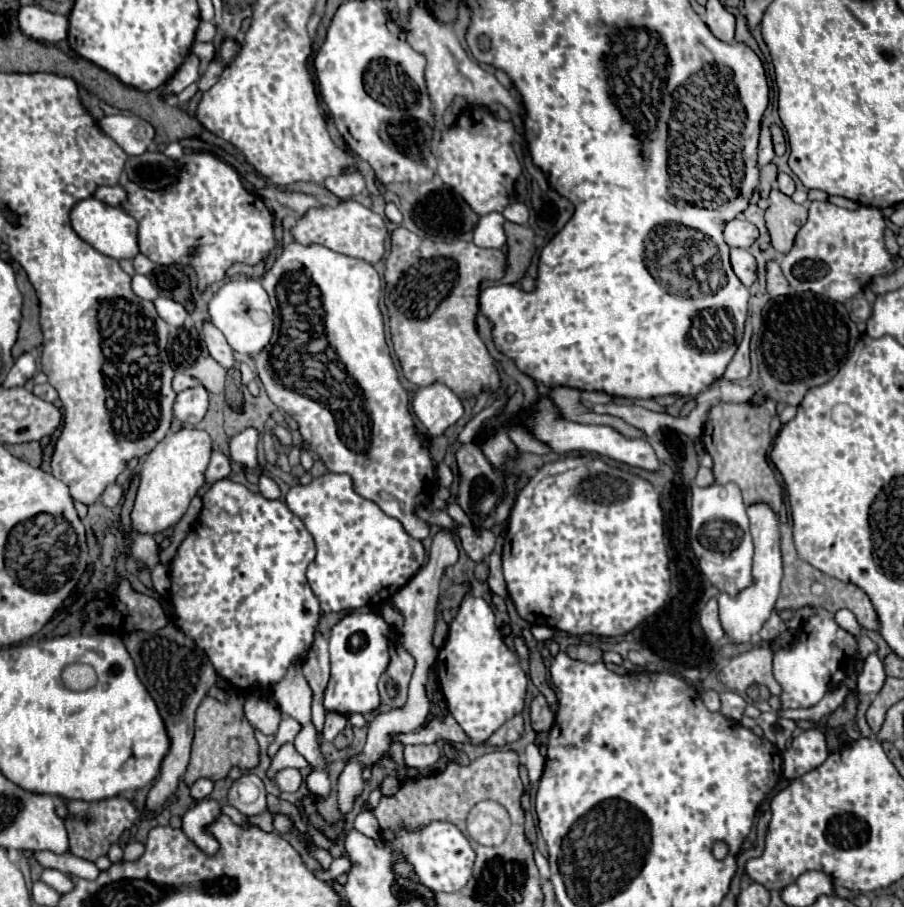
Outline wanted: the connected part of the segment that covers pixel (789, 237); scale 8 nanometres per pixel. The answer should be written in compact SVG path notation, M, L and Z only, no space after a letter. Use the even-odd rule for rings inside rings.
M771 190L765 220L773 248L781 254L787 254L793 246L797 230L807 222L807 208L795 204L789 196L781 194L779 190Z

